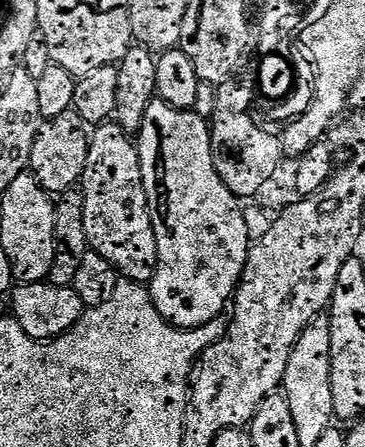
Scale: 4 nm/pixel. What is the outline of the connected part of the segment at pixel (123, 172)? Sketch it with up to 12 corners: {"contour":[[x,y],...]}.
{"contour":[[90,133],[87,246],[149,283],[156,235],[131,134]]}

